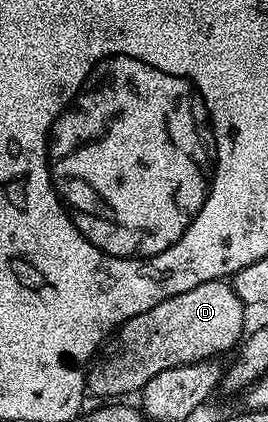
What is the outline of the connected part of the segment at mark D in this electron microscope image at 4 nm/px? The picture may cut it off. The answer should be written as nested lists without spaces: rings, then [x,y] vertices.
[[[224,279],[207,281],[188,292],[183,292],[182,295],[163,300],[150,311],[136,315],[134,319],[125,321],[120,326],[109,344],[110,349],[91,362],[85,376],[87,392],[101,399],[128,397],[132,392],[132,394],[138,393],[161,371],[221,356],[220,353],[232,347],[234,349],[239,344],[244,333],[244,330],[242,331],[244,312],[246,312],[244,301],[240,300],[237,293],[233,291],[231,282]]]

